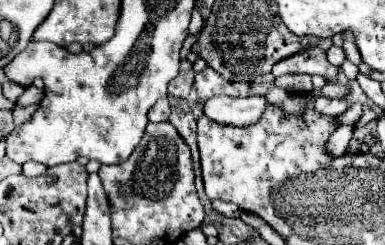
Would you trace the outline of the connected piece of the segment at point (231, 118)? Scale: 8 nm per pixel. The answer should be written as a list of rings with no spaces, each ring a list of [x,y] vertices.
[[[261,95],[255,97],[214,96],[205,103],[203,113],[223,125],[247,127],[247,123],[257,123],[265,113],[267,99]]]

